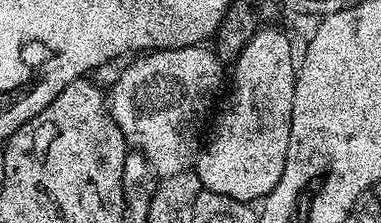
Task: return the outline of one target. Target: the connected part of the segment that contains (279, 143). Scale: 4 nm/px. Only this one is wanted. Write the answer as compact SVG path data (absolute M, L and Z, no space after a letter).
M265 25L252 36L252 39L240 51L239 55L235 56L236 72L231 72L230 83L232 79L232 96L228 99L228 104L224 107L224 112L220 115L220 120L216 123L216 132L212 135L212 140L203 144L202 150L196 157L194 170L196 176L200 178L200 186L205 191L213 191L219 195L225 195L231 199L237 199L243 203L251 204L252 199L257 201L263 200L274 189L274 185L278 185L278 181L284 172L286 165L286 149L290 145L290 121L292 120L292 110L294 109L294 89L296 88L296 77L298 74L298 63L294 58L292 60L292 43L288 40L288 35L284 31L279 31L276 25Z

